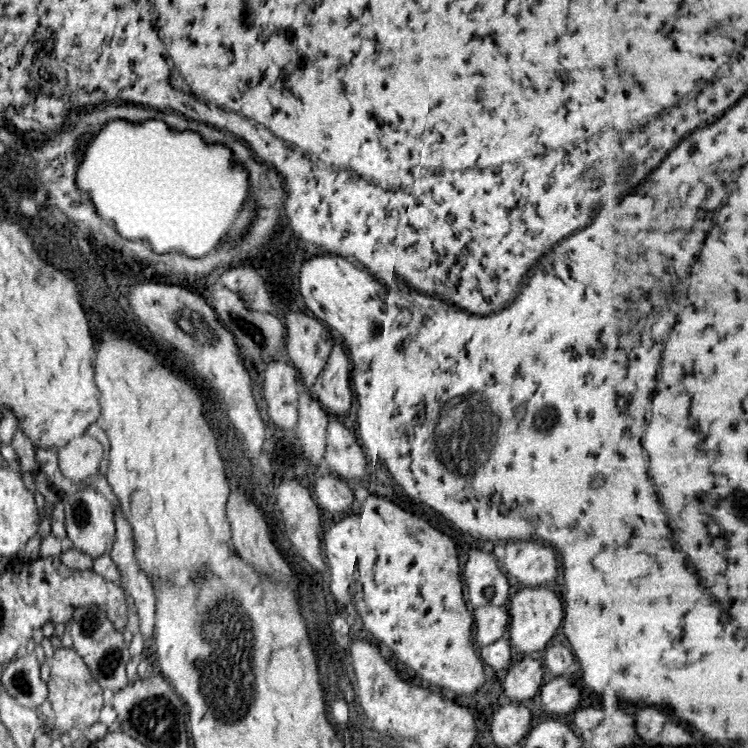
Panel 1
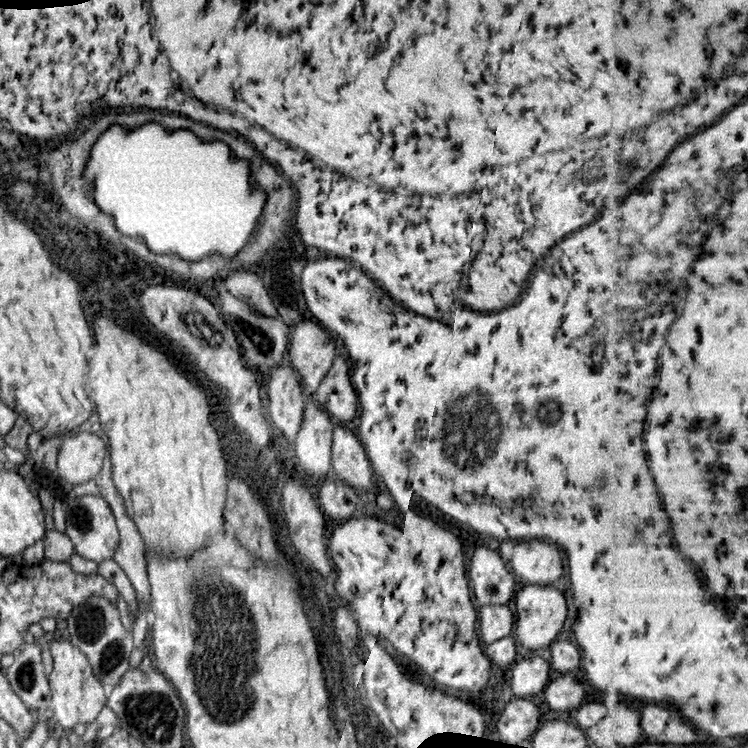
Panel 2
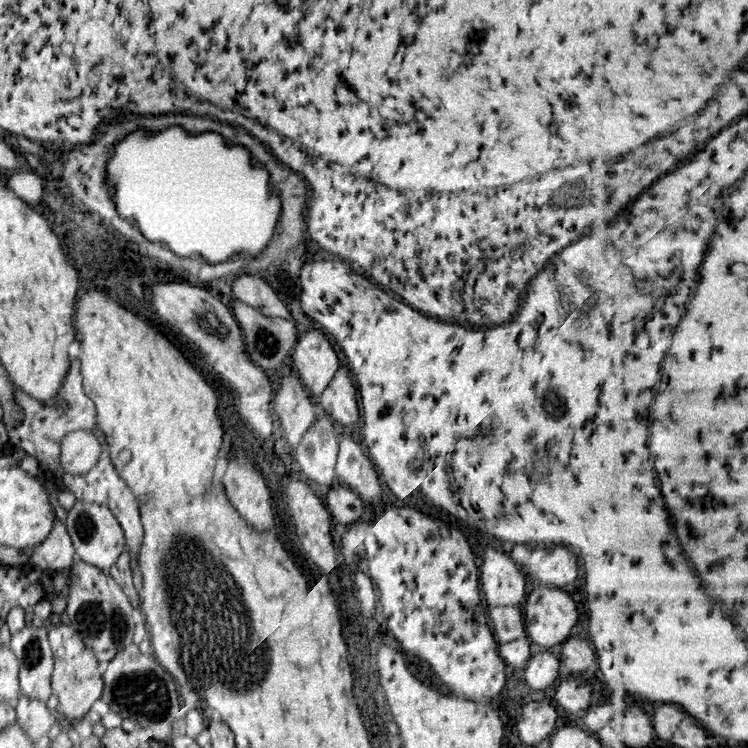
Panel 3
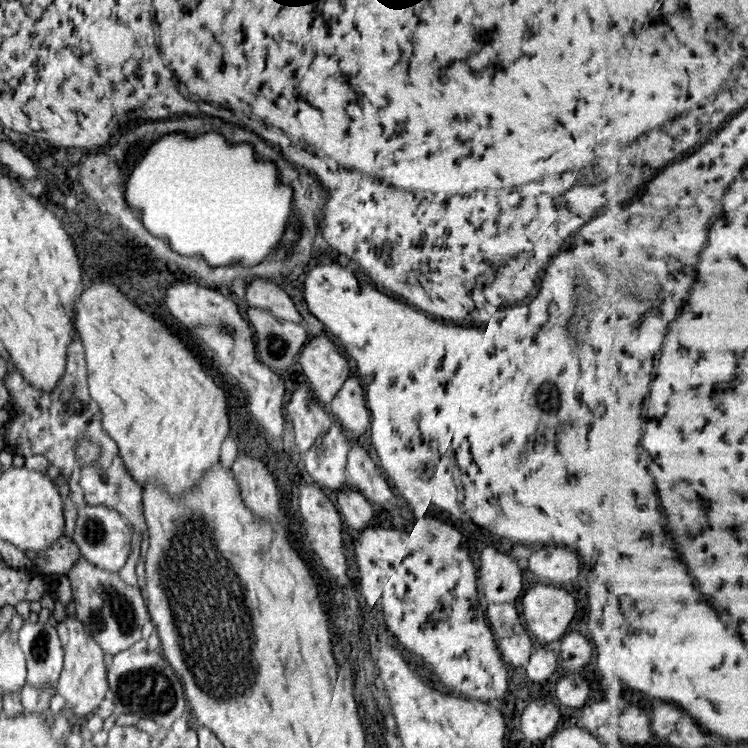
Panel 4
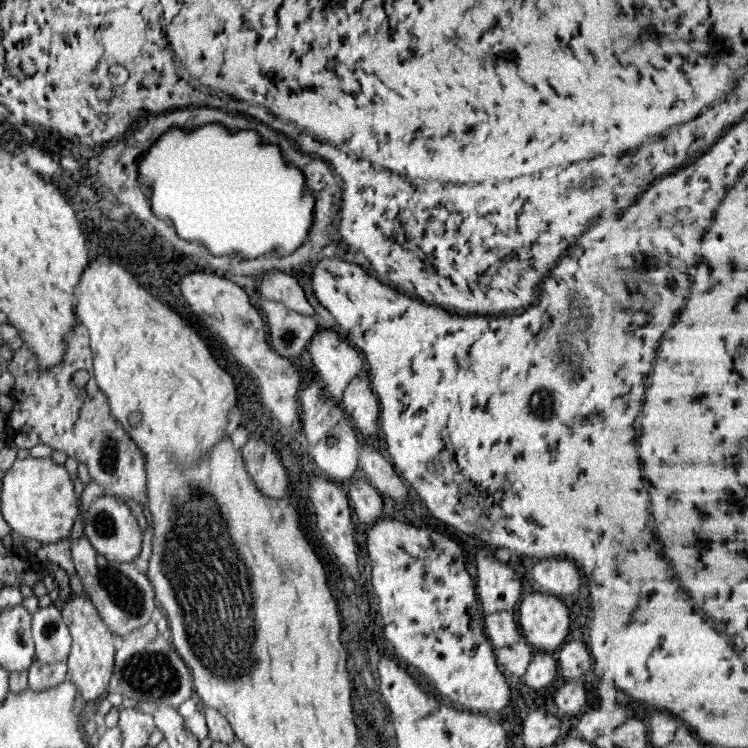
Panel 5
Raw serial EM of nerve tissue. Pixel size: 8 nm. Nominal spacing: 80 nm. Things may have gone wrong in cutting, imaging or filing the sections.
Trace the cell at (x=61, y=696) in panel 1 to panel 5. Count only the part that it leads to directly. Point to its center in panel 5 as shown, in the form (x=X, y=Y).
(x=90, y=665)

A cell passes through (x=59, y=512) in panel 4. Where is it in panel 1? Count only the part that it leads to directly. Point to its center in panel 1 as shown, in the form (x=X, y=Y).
(x=3, y=513)

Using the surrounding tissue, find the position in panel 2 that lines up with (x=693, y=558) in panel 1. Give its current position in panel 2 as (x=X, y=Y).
(x=695, y=556)

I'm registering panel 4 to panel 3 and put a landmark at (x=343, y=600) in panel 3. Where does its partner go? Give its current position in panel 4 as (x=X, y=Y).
(x=329, y=619)

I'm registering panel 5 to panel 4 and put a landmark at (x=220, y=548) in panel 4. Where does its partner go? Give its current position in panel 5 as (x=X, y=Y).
(x=225, y=538)

